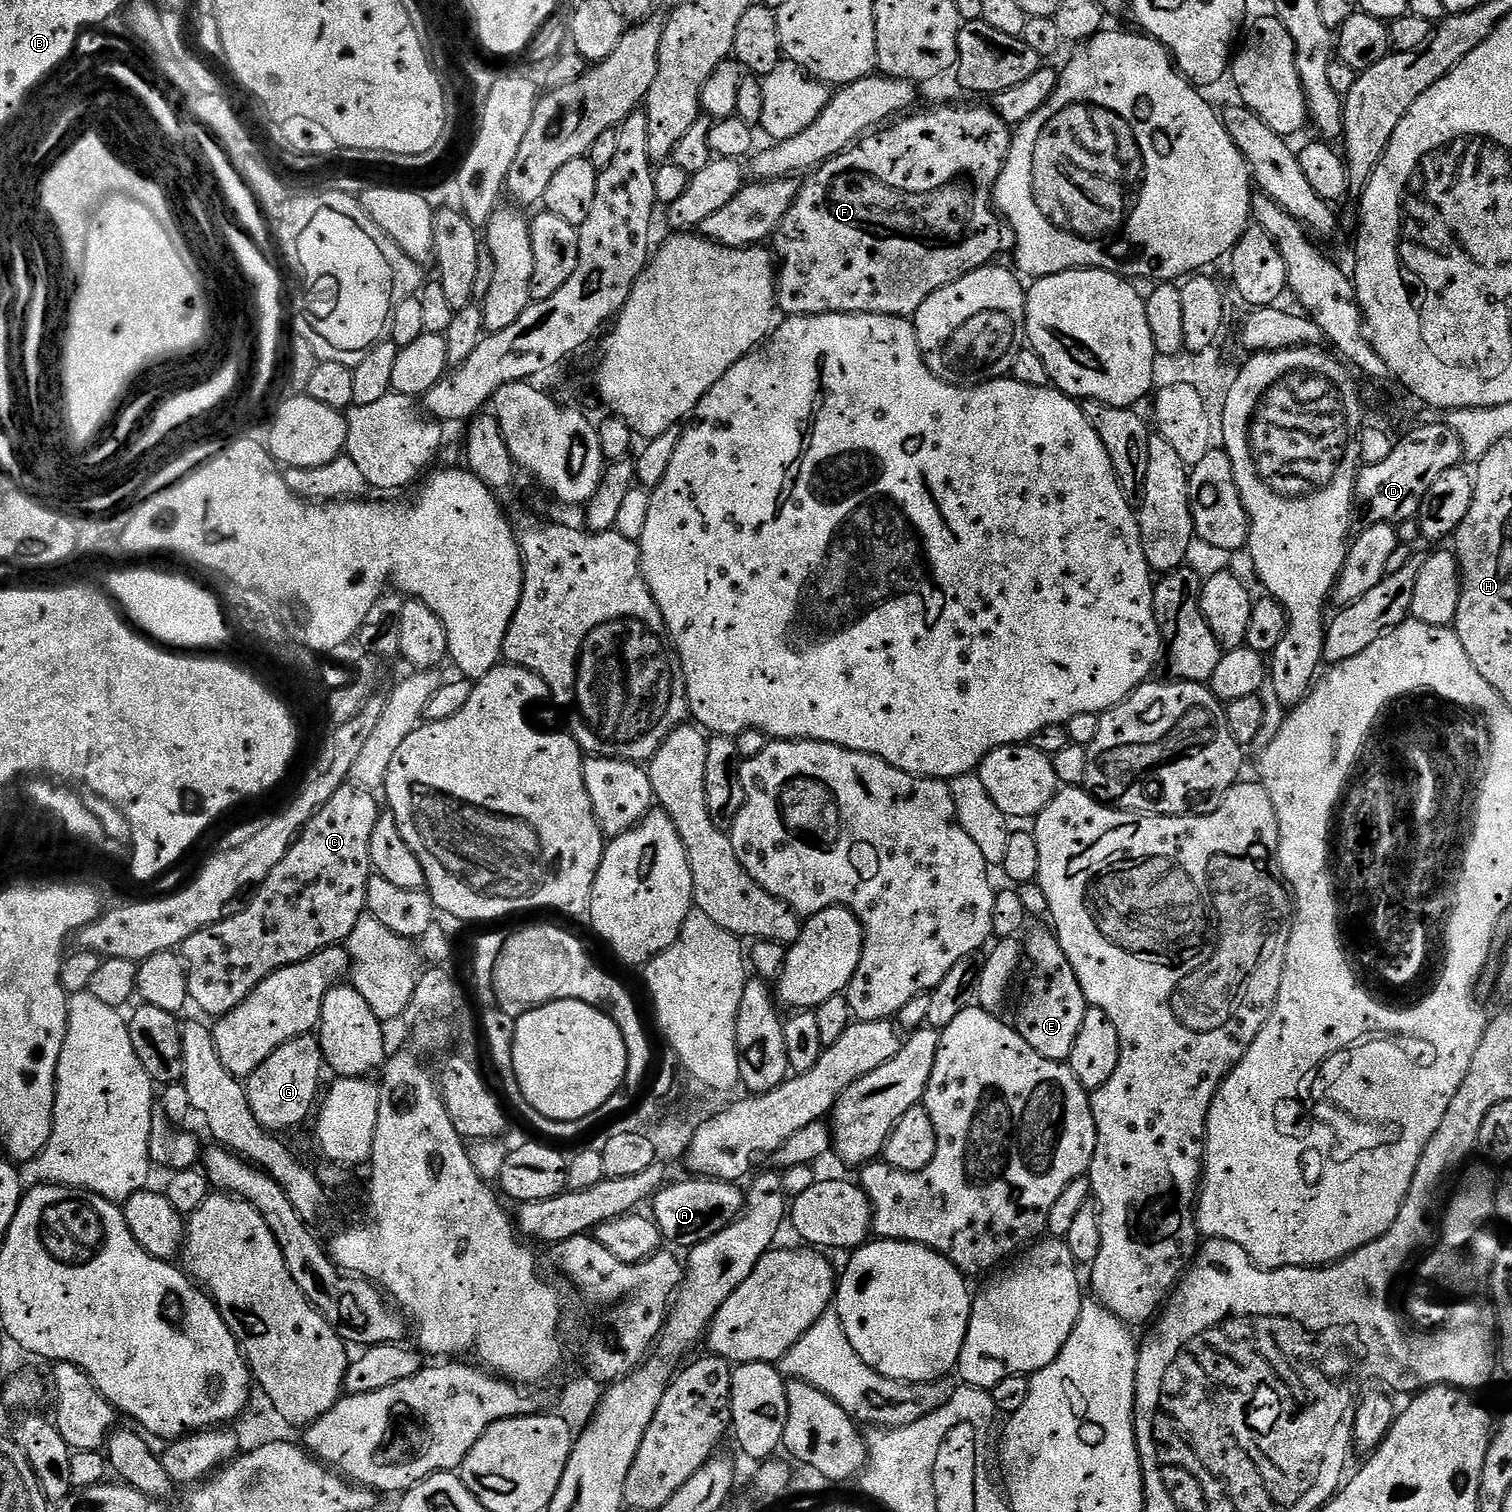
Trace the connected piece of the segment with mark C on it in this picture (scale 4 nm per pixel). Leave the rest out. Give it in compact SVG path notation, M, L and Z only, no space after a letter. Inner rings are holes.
M355 782L344 784L336 791L334 798L330 798L330 802L326 802L310 818L310 822L300 831L300 835L296 837L296 841L292 843L290 850L282 858L282 862L278 862L278 866L274 866L274 870L270 870L270 874L265 878L264 883L255 889L256 897L241 912L234 913L235 911L233 911L231 914L225 915L224 919L219 920L218 923L206 926L202 930L198 930L198 934L190 934L186 938L186 942L182 945L182 956L186 961L188 970L188 998L193 1005L196 1003L206 1015L212 1016L211 1018L224 1016L239 1006L270 974L274 974L291 964L302 962L311 956L317 956L324 948L335 948L347 941L350 930L354 930L358 918L366 915L368 906L366 890L370 878L374 874L372 859L370 858L370 838L374 838L374 826L382 811L381 801L378 796L378 801L376 801L376 796L377 793L373 789L364 788Z

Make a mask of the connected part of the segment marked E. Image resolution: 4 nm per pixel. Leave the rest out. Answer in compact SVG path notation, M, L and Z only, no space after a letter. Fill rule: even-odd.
M1047 931L1036 932L1028 941L1023 941L1028 985L1024 988L1020 1009L1016 1012L1014 1027L1017 1034L1026 1038L1026 1042L1030 1042L1030 1046L1042 1054L1042 1058L1064 1062L1072 1052L1074 1038L1078 1038L1078 1030L1082 1030L1082 1018L1086 1018L1086 1010L1090 1005L1082 994L1082 986L1078 986L1070 958L1062 954L1062 946L1056 940L1055 931Z

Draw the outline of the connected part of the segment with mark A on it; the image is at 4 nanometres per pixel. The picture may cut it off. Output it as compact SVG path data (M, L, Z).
M707 1178L688 1179L692 1180L665 1184L650 1201L650 1215L659 1226L665 1241L673 1240L674 1243L681 1244L684 1250L690 1250L695 1244L706 1242L726 1230L726 1226L734 1223L744 1211L746 1199L745 1189L739 1183Z

